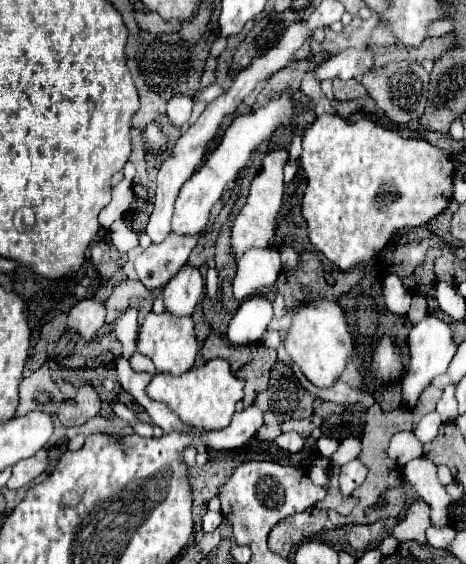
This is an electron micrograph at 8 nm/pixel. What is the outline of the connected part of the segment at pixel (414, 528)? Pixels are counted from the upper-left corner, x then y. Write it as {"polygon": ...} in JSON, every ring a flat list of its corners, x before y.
{"polygon":[[415,499,413,505,407,509,405,519,393,527,393,535,399,541,425,543,425,529,427,527,431,527,429,507,421,499]]}

